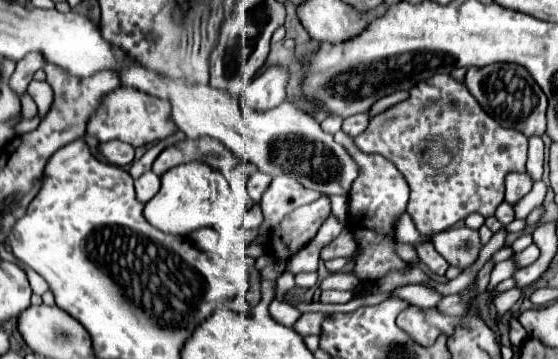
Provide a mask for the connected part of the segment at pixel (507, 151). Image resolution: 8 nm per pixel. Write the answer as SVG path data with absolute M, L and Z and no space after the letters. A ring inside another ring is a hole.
M434 74L430 80L416 84L408 100L372 116L368 128L354 138L354 144L366 154L384 156L404 174L410 186L408 214L426 236L454 226L472 212L484 218L492 216L500 202L504 202L506 176L510 172L526 172L528 138L522 132L496 124L496 120L482 110L466 84L456 82L450 74ZM436 136L450 142L448 148L454 154L452 168L456 168L452 176L444 170L428 168L420 160L424 140Z

